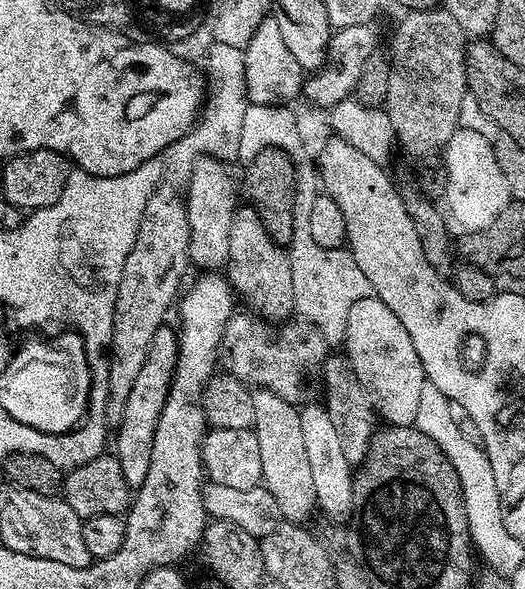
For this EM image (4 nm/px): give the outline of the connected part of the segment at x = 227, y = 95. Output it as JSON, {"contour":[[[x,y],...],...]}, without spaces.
{"contour":[[[212,43],[207,50],[205,65],[207,65],[208,82],[215,84],[214,94],[212,96],[210,94],[206,100],[203,118],[192,127],[185,138],[207,139],[207,147],[203,147],[203,155],[233,161],[237,159],[245,111],[250,105],[246,91],[244,50],[224,43]]]}

